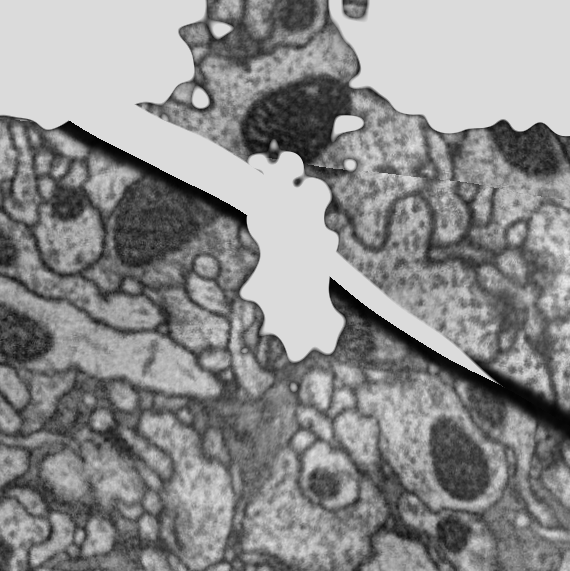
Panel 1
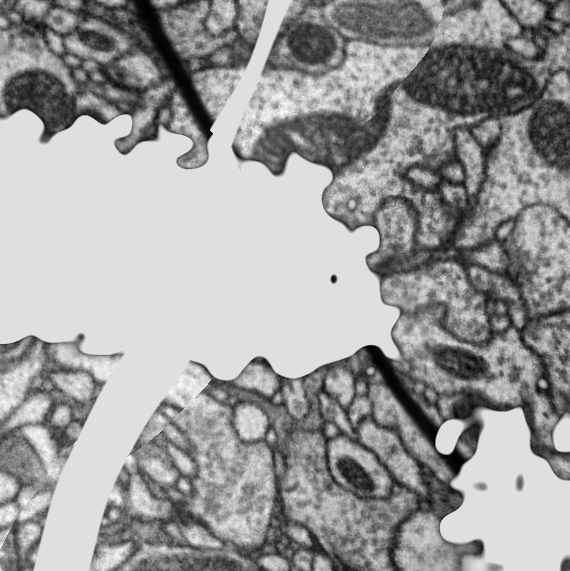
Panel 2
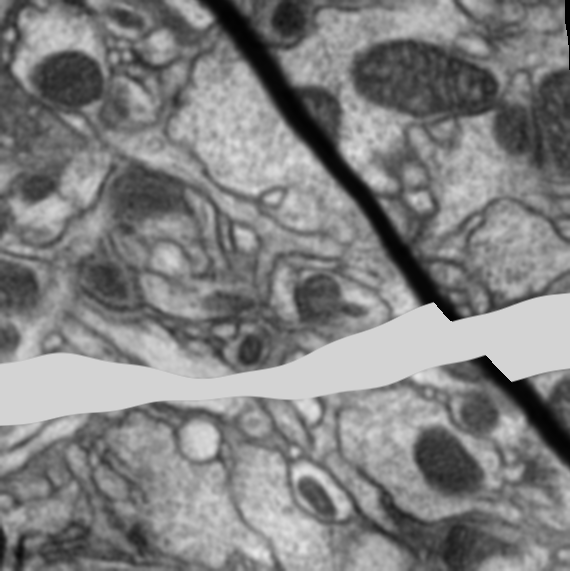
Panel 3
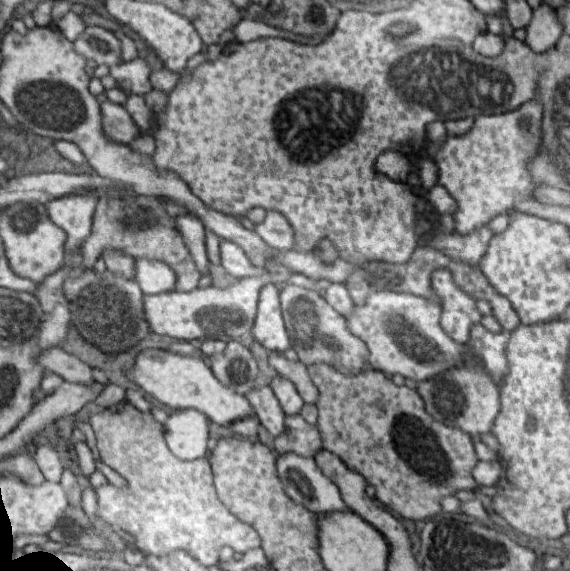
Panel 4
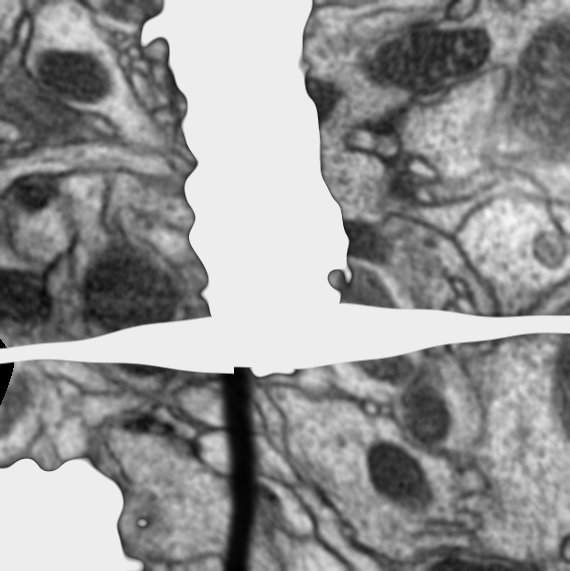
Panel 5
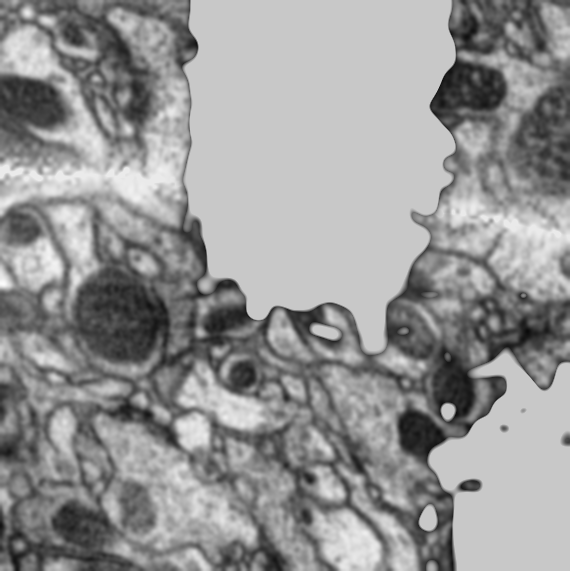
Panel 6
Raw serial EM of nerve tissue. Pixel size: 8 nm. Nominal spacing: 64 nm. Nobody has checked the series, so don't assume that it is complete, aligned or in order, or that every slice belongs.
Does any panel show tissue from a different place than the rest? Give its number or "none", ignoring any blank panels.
none

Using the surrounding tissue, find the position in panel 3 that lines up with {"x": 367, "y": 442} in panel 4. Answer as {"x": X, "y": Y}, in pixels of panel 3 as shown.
{"x": 388, "y": 453}

